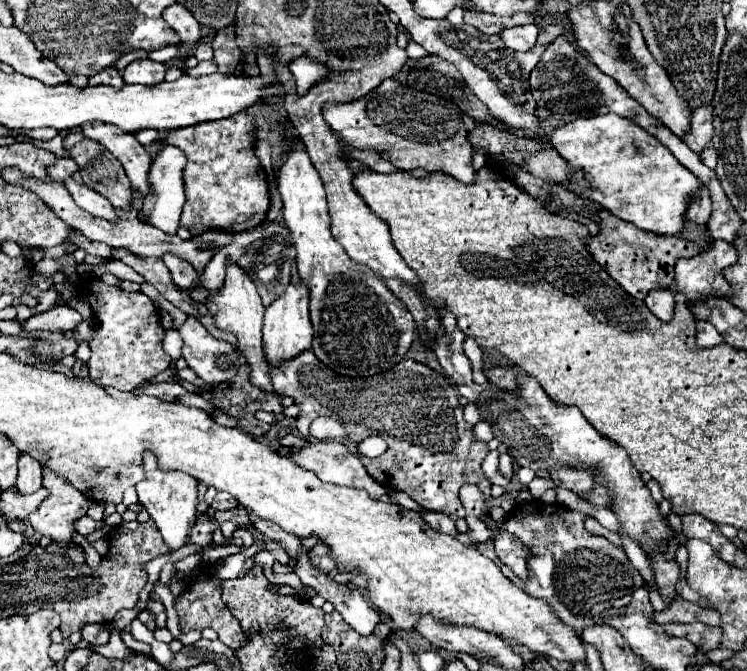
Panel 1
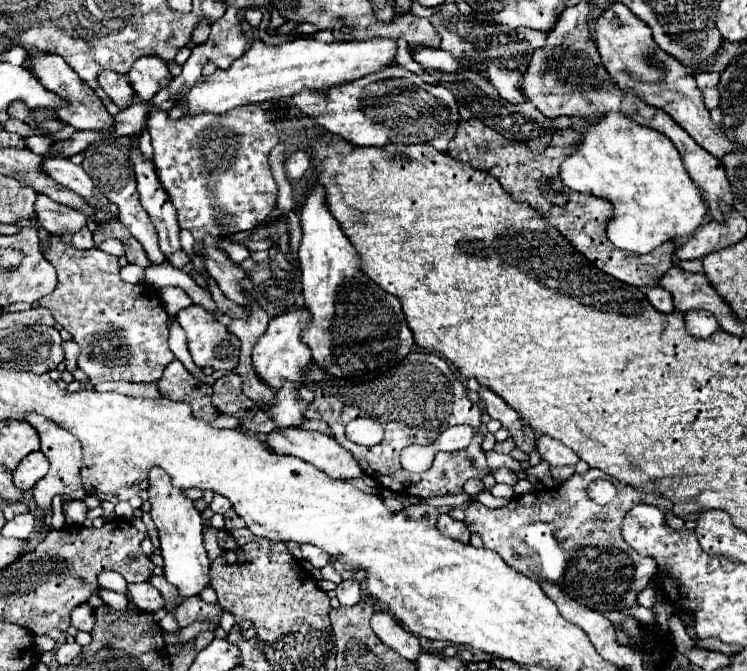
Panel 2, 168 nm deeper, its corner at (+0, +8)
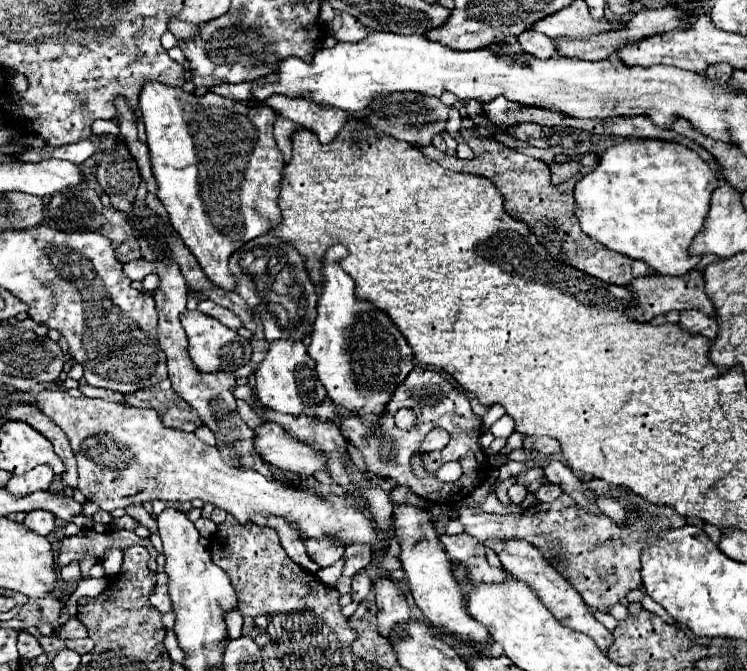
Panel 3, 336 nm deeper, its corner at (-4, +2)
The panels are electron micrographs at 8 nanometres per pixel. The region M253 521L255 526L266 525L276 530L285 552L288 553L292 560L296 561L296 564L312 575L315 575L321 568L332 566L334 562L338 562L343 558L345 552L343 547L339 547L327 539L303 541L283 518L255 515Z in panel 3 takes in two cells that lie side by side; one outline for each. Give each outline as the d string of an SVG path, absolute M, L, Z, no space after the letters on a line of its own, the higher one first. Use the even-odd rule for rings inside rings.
M255 515L253 521L255 526L266 525L276 530L285 552L306 572L315 575L321 569L308 557L307 550L305 550L305 541L298 537L298 533L293 528L290 528L283 518Z
M308 539L305 541L305 550L308 557L320 568L332 566L334 562L343 558L345 549L339 547L327 539Z

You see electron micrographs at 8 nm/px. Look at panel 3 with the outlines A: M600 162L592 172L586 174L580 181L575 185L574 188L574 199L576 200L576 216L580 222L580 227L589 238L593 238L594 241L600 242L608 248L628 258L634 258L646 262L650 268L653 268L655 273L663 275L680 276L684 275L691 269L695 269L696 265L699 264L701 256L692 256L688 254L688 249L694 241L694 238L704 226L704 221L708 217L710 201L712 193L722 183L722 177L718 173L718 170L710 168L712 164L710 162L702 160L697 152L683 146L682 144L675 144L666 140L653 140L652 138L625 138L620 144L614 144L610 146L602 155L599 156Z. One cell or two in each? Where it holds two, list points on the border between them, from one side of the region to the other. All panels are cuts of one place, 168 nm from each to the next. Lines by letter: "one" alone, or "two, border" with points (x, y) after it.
A: one

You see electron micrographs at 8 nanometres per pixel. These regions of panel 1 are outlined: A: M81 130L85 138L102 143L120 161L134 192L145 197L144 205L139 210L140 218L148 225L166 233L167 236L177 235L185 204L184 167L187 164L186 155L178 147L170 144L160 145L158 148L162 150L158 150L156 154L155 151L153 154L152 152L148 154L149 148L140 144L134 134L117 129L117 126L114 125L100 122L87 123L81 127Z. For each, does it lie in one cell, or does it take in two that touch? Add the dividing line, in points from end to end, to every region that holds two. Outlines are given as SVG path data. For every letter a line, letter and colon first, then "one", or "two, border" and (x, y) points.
A: two, border (152, 154), (147, 173), (150, 192), (144, 196)

